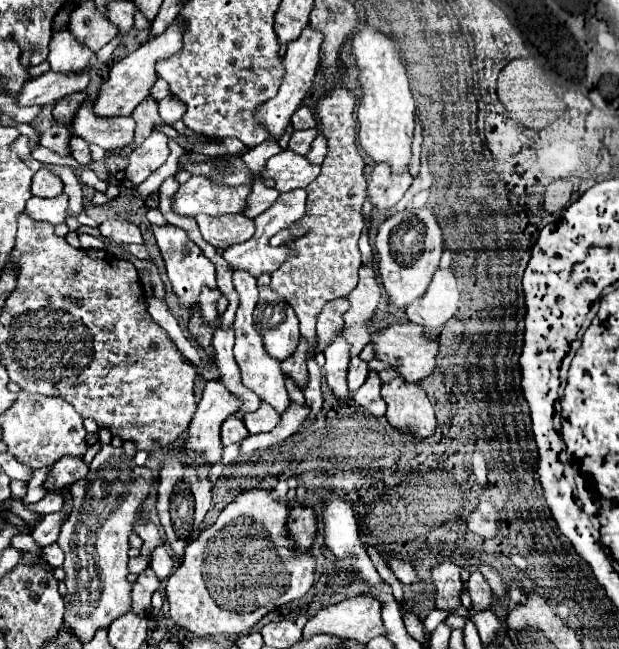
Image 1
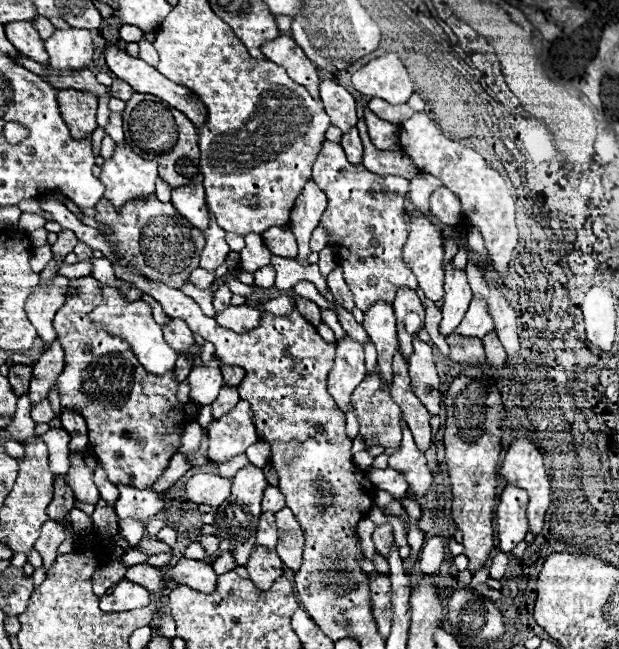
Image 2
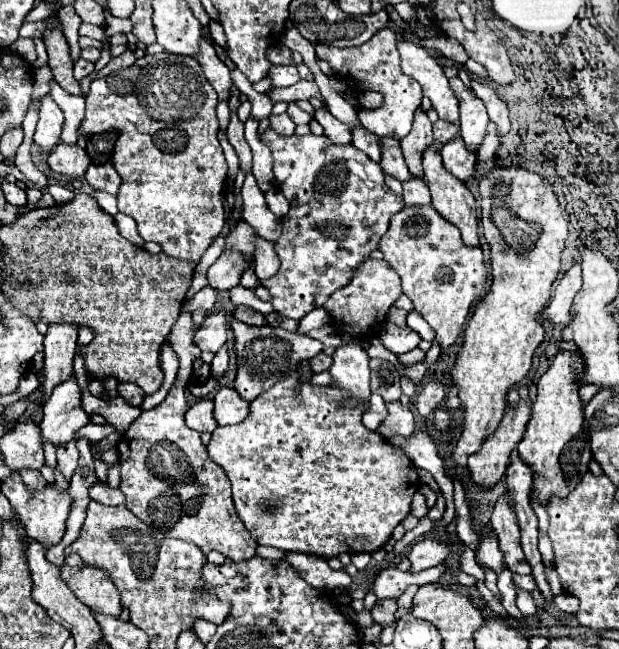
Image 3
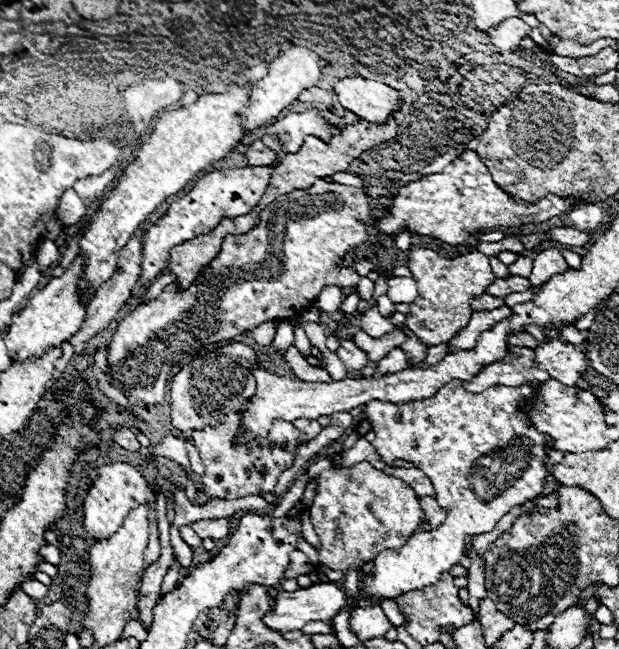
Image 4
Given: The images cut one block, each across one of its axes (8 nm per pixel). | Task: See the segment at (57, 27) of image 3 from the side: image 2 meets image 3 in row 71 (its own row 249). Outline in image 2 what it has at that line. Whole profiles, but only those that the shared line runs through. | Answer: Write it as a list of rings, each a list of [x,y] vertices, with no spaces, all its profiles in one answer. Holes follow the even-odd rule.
[[[62,230],[58,234],[58,240],[52,244],[52,254],[56,258],[64,258],[68,252],[74,250],[76,244],[78,244],[78,238],[74,236],[74,232],[72,230]]]

